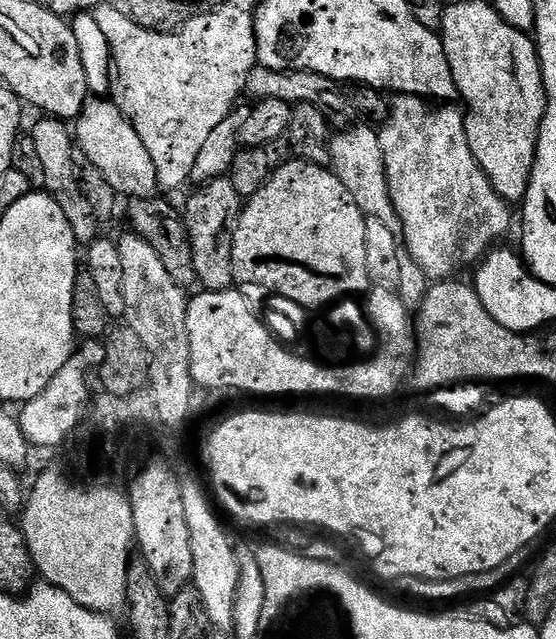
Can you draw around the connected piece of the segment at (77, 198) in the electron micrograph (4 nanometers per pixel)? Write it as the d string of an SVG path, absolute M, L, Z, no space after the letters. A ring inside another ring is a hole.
M50 116L40 119L31 130L31 146L35 149L34 161L37 163L37 169L45 172L46 193L50 194L53 200L57 200L61 212L65 212L65 220L69 220L69 228L73 228L76 243L90 244L100 237L101 223L93 216L93 208L89 208L89 200L85 200L83 187L79 185L77 161L75 162L74 158L77 146L73 141L72 131L64 119Z

